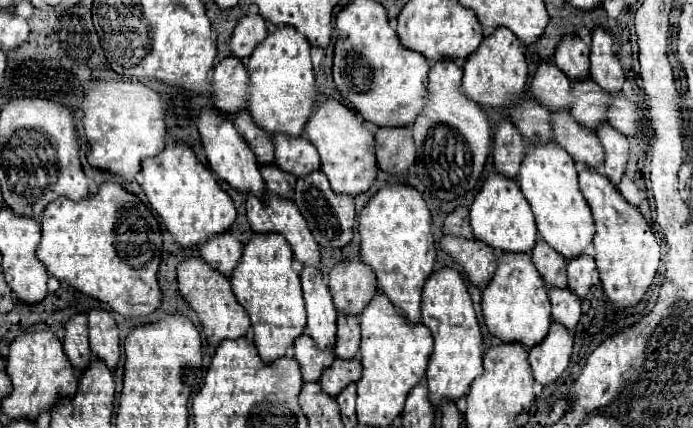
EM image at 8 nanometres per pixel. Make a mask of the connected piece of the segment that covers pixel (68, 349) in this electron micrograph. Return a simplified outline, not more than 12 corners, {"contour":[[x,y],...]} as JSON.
{"contour":[[72,314],[64,330],[64,352],[74,368],[92,358],[88,316]]}

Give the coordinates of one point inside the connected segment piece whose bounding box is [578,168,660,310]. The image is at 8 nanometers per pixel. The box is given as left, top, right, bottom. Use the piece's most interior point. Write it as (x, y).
(627, 253)

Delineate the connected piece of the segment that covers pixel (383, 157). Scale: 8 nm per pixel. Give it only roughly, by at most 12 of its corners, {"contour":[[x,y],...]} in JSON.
{"contour":[[378,128],[378,166],[402,174],[416,158],[410,128]]}

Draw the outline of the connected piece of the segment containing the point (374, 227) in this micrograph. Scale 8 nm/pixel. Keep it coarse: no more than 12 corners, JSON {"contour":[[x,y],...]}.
{"contour":[[386,184],[358,218],[360,260],[410,322],[434,270],[430,210]]}

